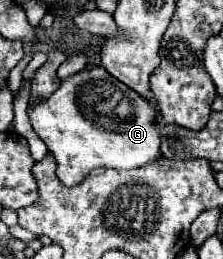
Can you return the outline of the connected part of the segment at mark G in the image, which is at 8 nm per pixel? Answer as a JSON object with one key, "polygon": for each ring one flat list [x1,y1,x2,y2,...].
{"polygon":[[102,66,88,72,82,70,62,80,60,88,48,100,28,110,28,116,30,116,34,132,44,140,48,150,54,154,58,162,56,174,64,186,78,186,80,182,84,182,84,178,92,170,98,170,98,168,132,170,152,160,158,162,164,158,160,150,160,142,162,142,160,128,164,128,164,124,158,124,158,114,152,108,152,104,144,96,132,92,132,88,124,86,120,80,112,78]]}

